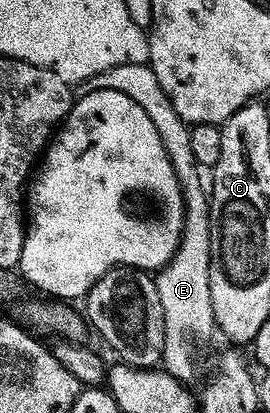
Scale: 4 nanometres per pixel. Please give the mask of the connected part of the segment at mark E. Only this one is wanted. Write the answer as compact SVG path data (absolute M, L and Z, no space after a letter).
M149 63L116 65L77 84L76 91L79 96L93 91L115 91L124 93L124 97L132 97L132 101L136 101L136 105L152 117L152 125L156 125L156 133L160 133L160 141L182 186L184 230L176 253L154 275L154 284L160 293L160 305L164 309L166 322L161 366L182 384L189 384L194 375L194 339L206 339L216 331L210 296L210 232L207 230L210 204L207 192L202 192L202 179L198 176L200 168L192 157L190 127L179 117L176 109L172 109L172 101L168 101L164 89L160 89L160 81L156 81L156 73Z

